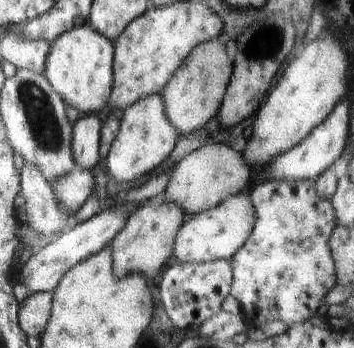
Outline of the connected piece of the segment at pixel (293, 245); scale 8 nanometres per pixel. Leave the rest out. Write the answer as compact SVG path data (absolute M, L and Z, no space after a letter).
M263 180L259 182L254 190L250 192L250 202L255 210L255 223L251 230L251 235L243 244L243 247L230 257L230 266L232 269L232 282L230 285L230 294L239 301L241 305L241 315L244 321L250 326L263 326L273 323L273 321L283 321L288 329L291 326L310 323L309 319L317 315L317 309L322 306L323 299L327 297L327 293L336 285L336 271L334 270L334 259L329 249L329 238L337 225L336 215L329 198L322 198L316 190L315 181L311 180Z

